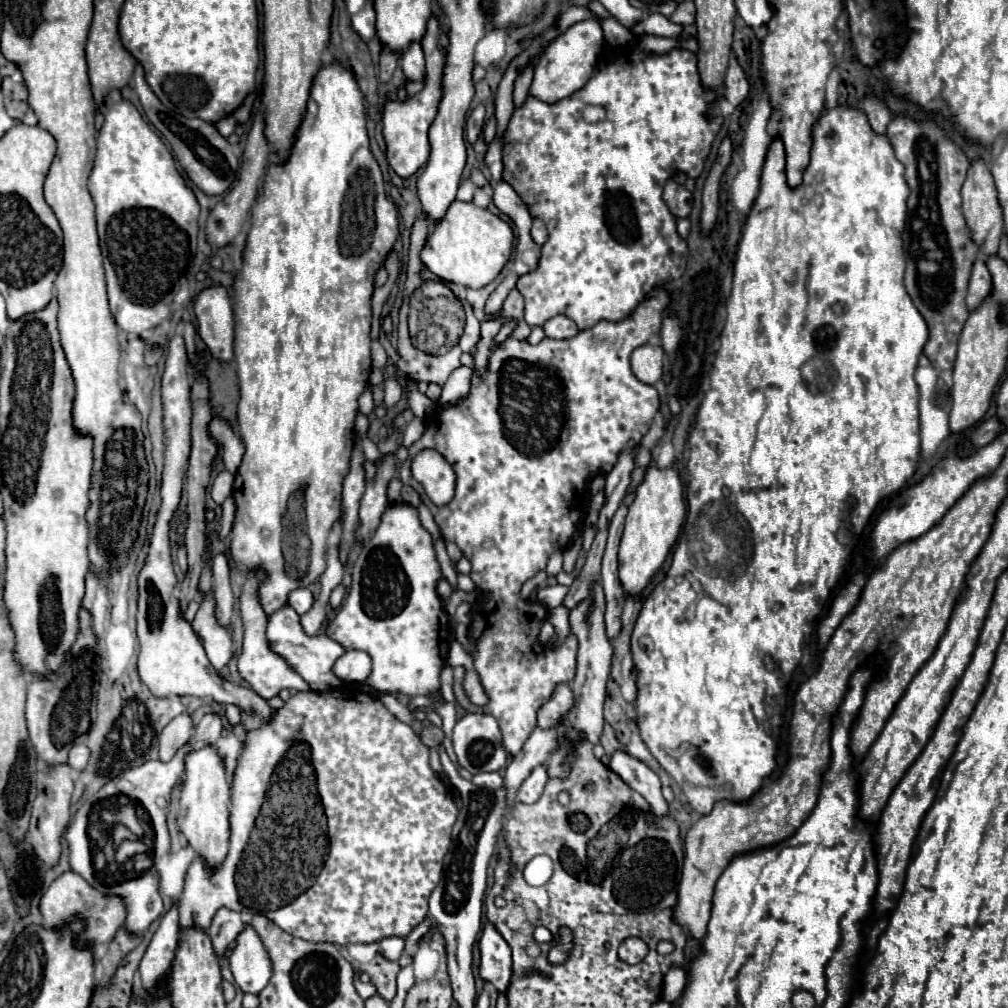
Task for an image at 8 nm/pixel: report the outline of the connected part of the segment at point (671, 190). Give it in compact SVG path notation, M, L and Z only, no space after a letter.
M668 180L666 186L664 186L664 196L662 198L676 218L688 218L690 208L692 208L692 194L688 190L684 190L674 180Z

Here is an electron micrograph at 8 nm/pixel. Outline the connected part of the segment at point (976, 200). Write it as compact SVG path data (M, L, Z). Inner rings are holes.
M982 158L972 160L972 164L966 172L966 180L962 184L962 202L964 202L964 216L966 216L968 228L972 232L972 238L980 246L980 254L982 256L996 254L998 244L1000 244L1000 236L1004 232L1004 216L1002 216L1002 206L998 202L992 174L988 170L988 164Z

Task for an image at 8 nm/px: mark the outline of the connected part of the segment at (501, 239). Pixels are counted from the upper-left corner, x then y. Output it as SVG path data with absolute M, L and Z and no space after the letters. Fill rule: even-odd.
M454 200L444 220L434 226L434 232L422 250L422 262L444 282L462 284L466 288L482 288L496 280L504 264L510 260L512 242L514 232L500 216L476 206L474 202Z

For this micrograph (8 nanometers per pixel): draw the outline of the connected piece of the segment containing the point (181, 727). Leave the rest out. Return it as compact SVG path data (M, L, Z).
M180 714L174 720L170 720L170 724L166 724L160 736L160 760L168 762L190 740L192 730L194 724L190 714Z

